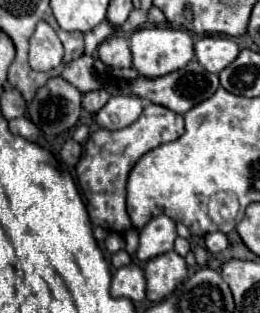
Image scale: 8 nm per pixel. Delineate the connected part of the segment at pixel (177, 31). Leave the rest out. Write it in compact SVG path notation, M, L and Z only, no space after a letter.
M140 28L130 36L134 68L148 78L180 70L194 58L188 30L182 28Z

